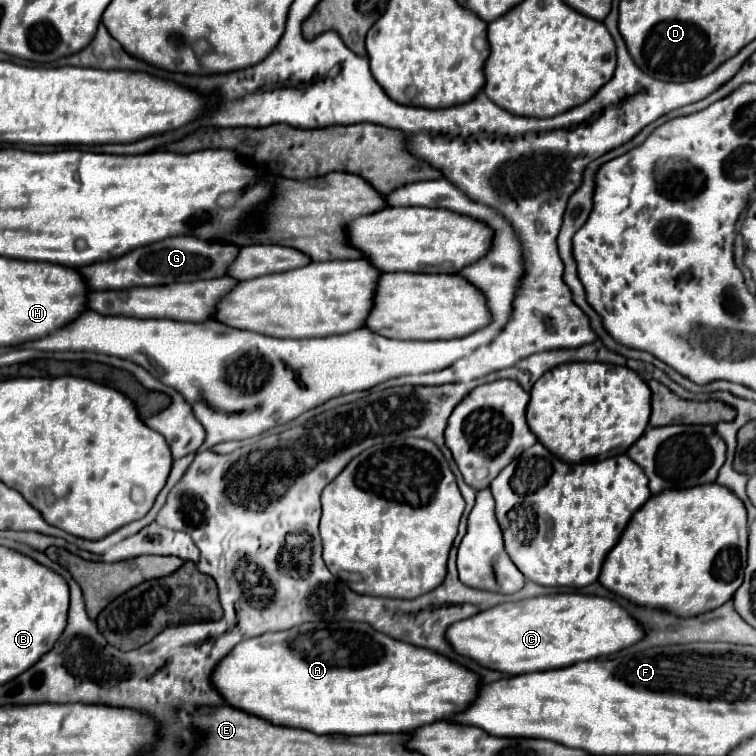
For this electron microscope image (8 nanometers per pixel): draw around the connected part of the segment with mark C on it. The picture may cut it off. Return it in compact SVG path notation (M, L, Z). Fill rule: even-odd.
M551 594L519 602L505 602L481 610L475 616L451 624L451 628L447 628L445 632L445 640L459 656L467 656L477 664L481 664L483 668L517 676L525 672L563 668L581 660L601 658L639 642L643 634L645 634L643 628L615 600L587 594Z

